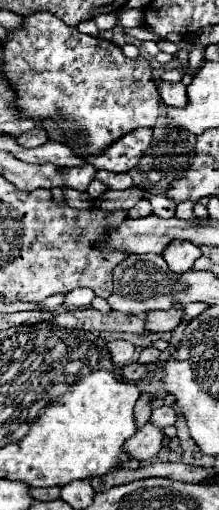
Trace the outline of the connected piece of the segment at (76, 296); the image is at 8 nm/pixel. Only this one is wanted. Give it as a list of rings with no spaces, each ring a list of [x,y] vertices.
[[[74,289],[66,295],[66,307],[88,307],[94,299],[94,293],[90,289]]]

